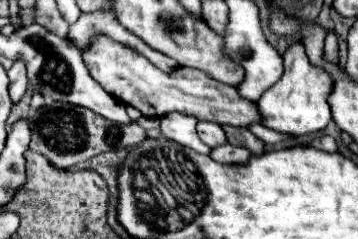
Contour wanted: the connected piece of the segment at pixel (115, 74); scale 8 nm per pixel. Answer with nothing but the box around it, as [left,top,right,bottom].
[82,35,260,127]

